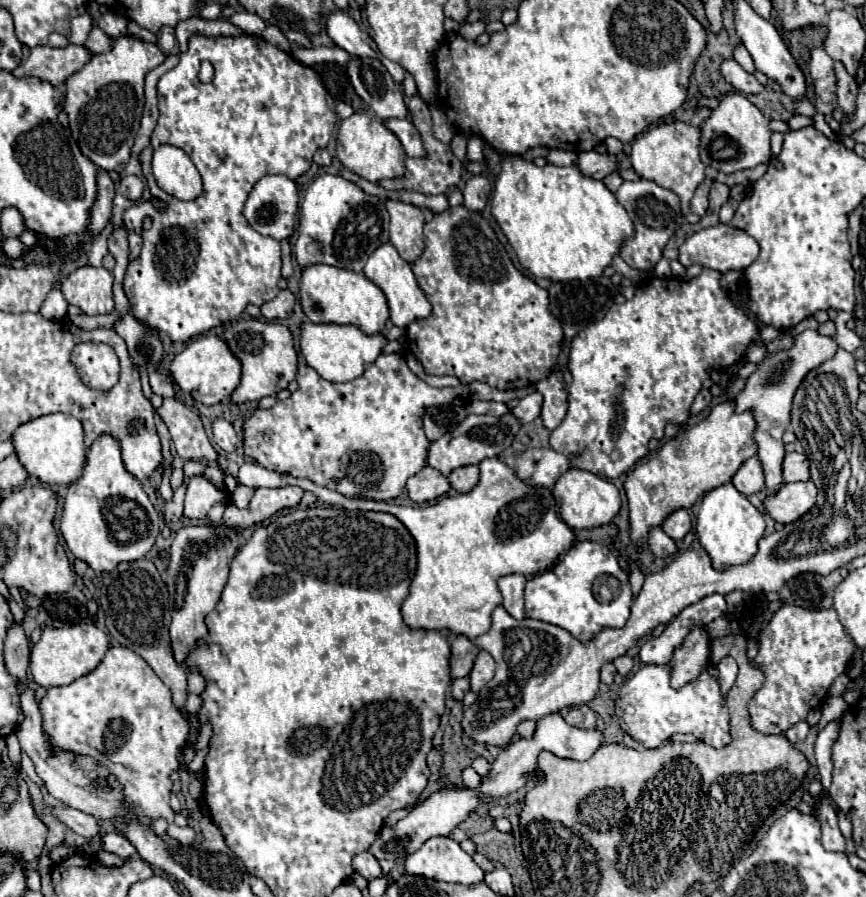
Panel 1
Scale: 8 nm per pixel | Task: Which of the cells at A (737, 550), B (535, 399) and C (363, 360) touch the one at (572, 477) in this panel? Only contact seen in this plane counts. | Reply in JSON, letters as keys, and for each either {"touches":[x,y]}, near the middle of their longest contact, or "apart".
{"A":"apart","B":"apart","C":"apart"}

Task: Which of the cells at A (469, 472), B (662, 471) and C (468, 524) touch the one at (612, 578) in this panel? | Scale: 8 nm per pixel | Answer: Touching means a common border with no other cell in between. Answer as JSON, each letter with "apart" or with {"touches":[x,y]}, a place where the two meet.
{"A":"apart","B":"apart","C":{"touches":[554,563]}}

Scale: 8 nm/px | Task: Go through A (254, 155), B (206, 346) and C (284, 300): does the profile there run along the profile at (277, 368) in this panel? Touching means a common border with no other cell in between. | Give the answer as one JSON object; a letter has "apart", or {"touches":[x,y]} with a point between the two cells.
{"A":{"touches":[234,321]},"B":{"touches":[237,359]},"C":{"touches":[274,320]}}

